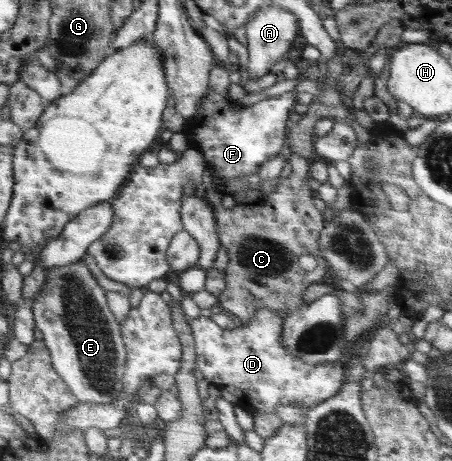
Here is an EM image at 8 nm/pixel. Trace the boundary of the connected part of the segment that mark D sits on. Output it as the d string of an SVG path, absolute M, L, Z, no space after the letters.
M262 307L257 309L256 315L253 316L251 322L248 325L237 325L234 331L226 331L226 329L220 329L216 323L210 318L205 316L199 316L195 319L189 319L189 326L191 327L191 334L193 335L193 340L195 341L195 352L196 352L196 363L197 371L199 375L209 381L210 384L221 387L226 385L226 388L231 390L234 395L238 397L238 405L243 407L251 415L261 414L261 413L276 413L276 405L282 403L284 405L292 405L295 407L307 407L308 409L316 407L318 404L322 403L324 400L329 400L334 397L339 392L341 385L345 383L347 370L340 361L336 362L325 362L324 364L310 365L308 362L300 361L298 358L294 357L292 353L285 349L284 338L282 338L282 333L284 333L284 321L287 314L280 314L279 312L273 313L272 309L267 307Z

